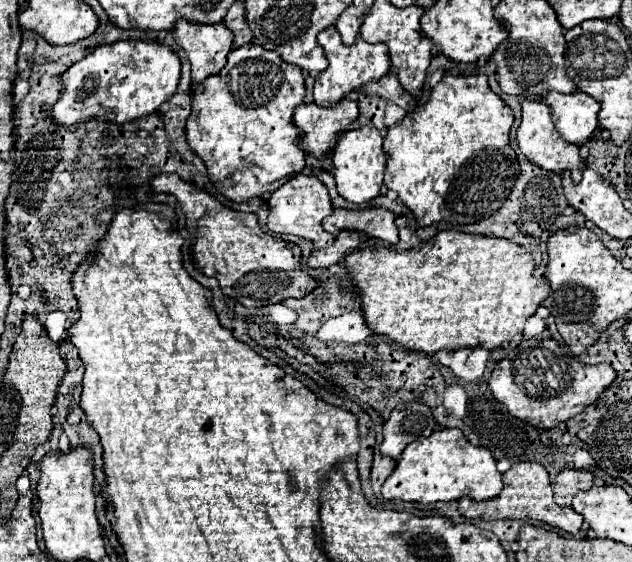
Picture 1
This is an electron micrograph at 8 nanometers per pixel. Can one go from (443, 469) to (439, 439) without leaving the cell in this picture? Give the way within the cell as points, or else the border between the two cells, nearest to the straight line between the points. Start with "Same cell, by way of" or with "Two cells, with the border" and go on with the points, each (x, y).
Same cell, by way of (437, 451)

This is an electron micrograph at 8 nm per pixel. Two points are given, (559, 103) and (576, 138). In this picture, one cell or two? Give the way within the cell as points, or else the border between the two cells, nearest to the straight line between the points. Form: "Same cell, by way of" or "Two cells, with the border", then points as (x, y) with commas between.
Same cell, by way of (568, 121)

